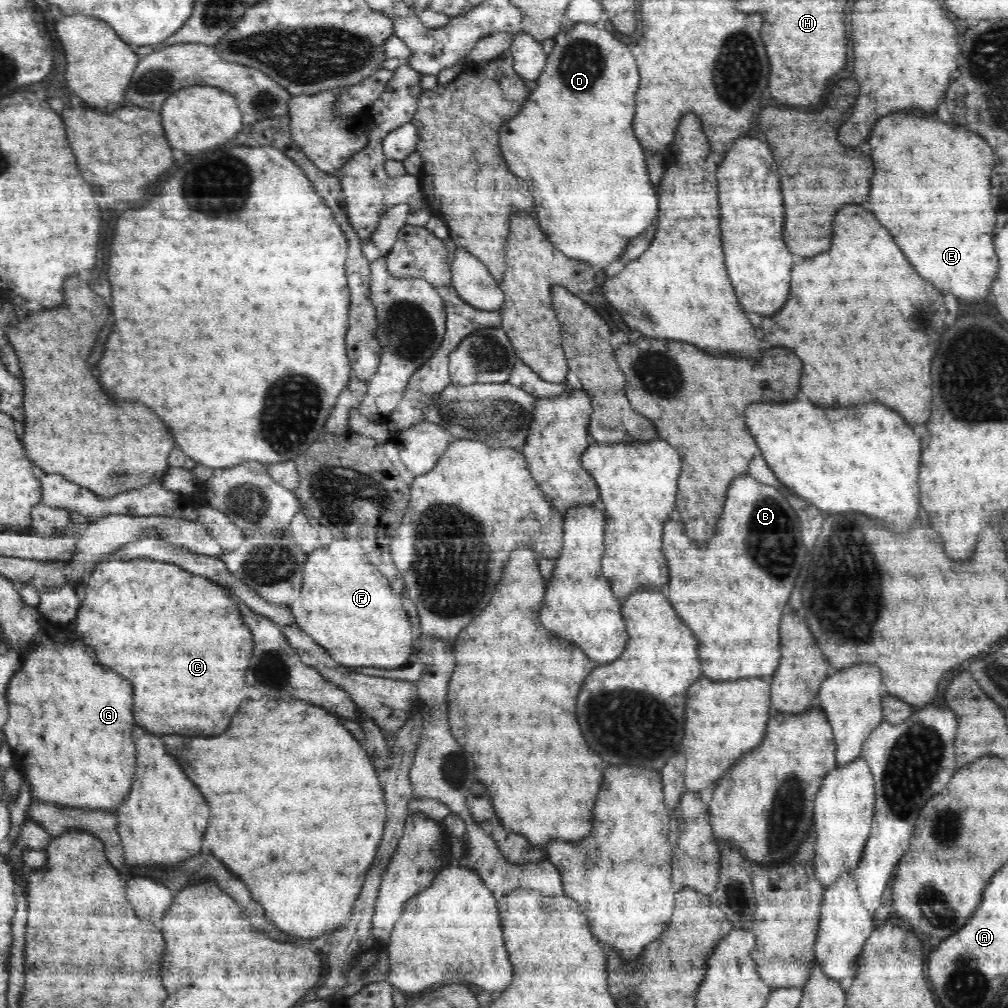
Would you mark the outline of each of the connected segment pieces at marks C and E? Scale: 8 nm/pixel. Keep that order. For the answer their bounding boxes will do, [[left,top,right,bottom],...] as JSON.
[[72,558,256,736],[868,112,998,304]]

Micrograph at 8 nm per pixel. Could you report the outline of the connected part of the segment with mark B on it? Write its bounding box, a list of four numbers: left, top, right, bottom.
[663,476,806,682]

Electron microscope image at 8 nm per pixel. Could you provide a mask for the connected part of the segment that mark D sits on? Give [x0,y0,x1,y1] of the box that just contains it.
[500,22,658,270]

